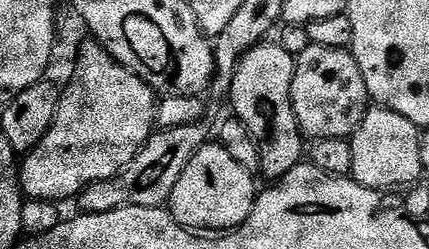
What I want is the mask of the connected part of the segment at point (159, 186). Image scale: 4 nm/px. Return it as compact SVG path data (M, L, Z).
M204 123L153 132L140 154L117 177L87 185L78 198L79 208L85 213L105 213L127 205L161 208L174 191L174 183L178 183L182 171L186 171L186 163L190 163L192 156L209 141Z

